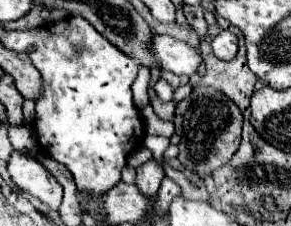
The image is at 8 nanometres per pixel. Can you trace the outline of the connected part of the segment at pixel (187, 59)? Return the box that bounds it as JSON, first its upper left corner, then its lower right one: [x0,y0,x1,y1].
[153,35,201,75]

